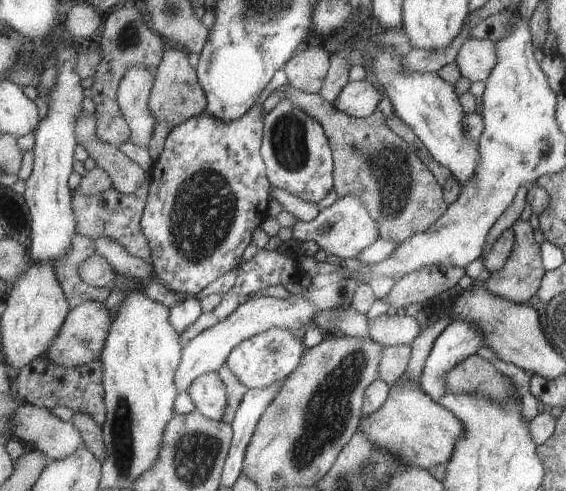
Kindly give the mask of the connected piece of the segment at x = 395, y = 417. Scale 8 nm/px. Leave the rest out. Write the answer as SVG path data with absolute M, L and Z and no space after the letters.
M406 376L400 378L400 381L391 387L392 390L388 400L372 416L366 416L361 419L358 432L364 432L380 450L388 450L390 454L400 458L406 467L420 467L430 471L434 466L448 464L452 454L455 453L456 444L466 434L464 423L460 422L454 412L436 402L435 399L430 398L421 389L419 383Z

